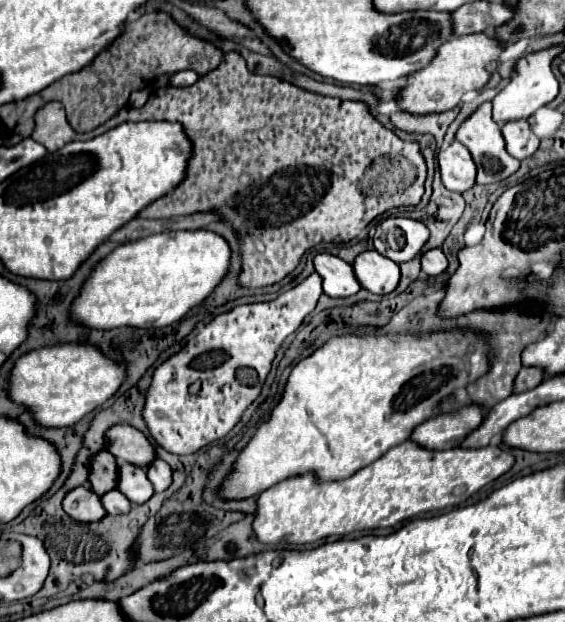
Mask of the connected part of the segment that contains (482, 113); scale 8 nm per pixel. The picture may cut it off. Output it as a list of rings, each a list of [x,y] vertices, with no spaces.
[[[489,101],[483,103],[467,121],[463,121],[463,125],[457,131],[457,141],[463,143],[471,151],[473,161],[477,165],[477,183],[479,185],[501,183],[501,181],[505,181],[509,175],[513,175],[519,169],[521,161],[507,153],[505,139],[501,135],[501,127],[491,119],[491,103]]]

